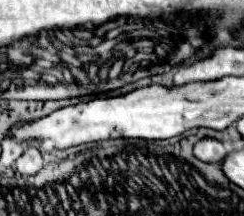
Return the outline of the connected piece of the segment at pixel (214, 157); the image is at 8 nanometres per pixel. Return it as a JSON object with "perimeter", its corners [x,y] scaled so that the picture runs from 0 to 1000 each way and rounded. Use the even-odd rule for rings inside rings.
{"perimeter":[[[832,639],[799,667],[791,685],[799,722],[832,750],[865,750],[865,759],[906,759],[914,750],[914,722],[930,722],[914,667],[898,648],[873,648],[873,639]]]}

